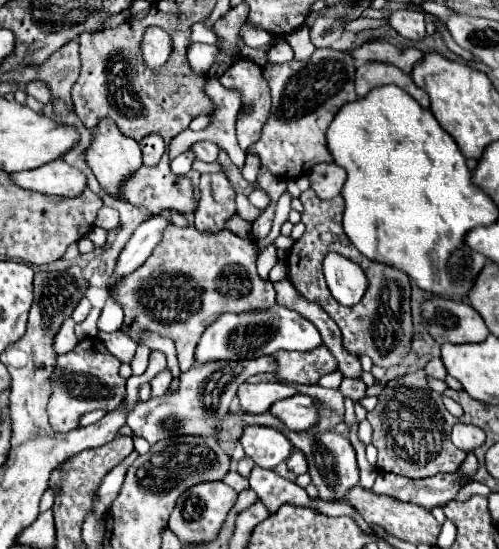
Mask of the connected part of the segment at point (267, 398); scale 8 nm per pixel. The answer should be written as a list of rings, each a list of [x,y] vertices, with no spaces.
[[[241,383],[237,389],[237,399],[241,413],[257,415],[265,413],[273,401],[295,395],[295,389],[285,383]]]

